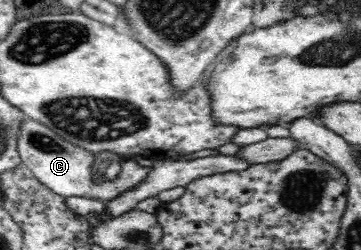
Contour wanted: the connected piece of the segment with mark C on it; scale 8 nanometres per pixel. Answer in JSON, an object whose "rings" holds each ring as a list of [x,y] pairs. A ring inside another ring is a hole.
{"rings":[[[27,117],[18,119],[18,121],[20,122],[18,153],[22,165],[27,167],[43,186],[57,195],[65,198],[75,195],[75,197],[86,197],[105,202],[143,183],[147,173],[150,172],[150,167],[139,166],[133,157],[127,157],[119,161],[121,170],[115,179],[103,177],[101,182],[94,181],[91,176],[93,175],[93,163],[97,157],[93,156],[91,152],[69,143],[67,139],[63,139],[52,129],[34,119]]]}

